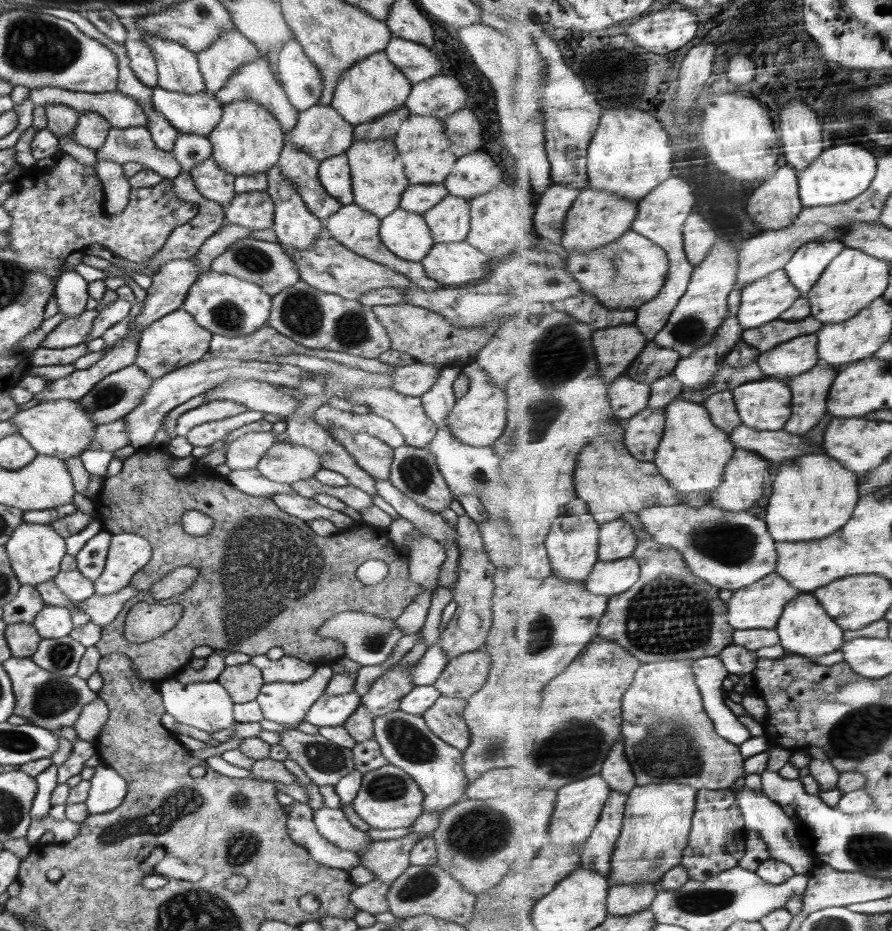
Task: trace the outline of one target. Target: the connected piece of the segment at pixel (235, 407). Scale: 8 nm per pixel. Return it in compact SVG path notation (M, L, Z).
M214 400L214 402L202 404L202 406L182 414L177 420L175 431L177 436L185 437L189 430L199 424L232 418L232 416L242 414L242 412L248 412L248 409L238 402Z

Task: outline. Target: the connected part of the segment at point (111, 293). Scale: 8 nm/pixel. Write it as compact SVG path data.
M107 289L102 300L93 311L84 311L80 316L65 318L48 334L40 344L43 348L69 348L86 341L92 331L95 316L109 303L118 299L115 290Z

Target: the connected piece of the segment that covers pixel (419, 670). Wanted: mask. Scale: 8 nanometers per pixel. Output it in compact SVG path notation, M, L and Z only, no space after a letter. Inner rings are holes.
M436 643L426 649L425 655L414 665L411 672L412 682L416 686L433 685L447 665L447 654L441 644Z

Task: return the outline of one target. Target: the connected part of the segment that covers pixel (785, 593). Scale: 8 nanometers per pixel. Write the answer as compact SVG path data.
M773 572L766 579L759 580L758 583L751 584L750 587L746 587L737 590L732 597L729 605L729 622L737 630L748 630L753 628L769 628L776 629L779 627L779 623L783 619L784 611L786 607L794 599L798 599L800 595L804 593L800 588L796 588L791 581L786 580L783 576L780 576L777 572Z

